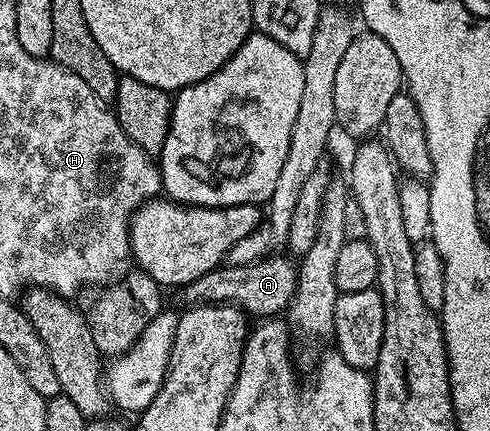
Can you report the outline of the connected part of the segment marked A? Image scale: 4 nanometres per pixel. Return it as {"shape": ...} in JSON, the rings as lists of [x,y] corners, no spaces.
{"shape":[[[269,255],[262,261],[254,261],[251,265],[228,265],[201,275],[201,279],[193,279],[193,283],[182,286],[181,293],[187,303],[210,303],[212,305],[236,305],[244,313],[255,319],[271,319],[282,314],[291,304],[299,270],[290,256],[275,257]]]}

